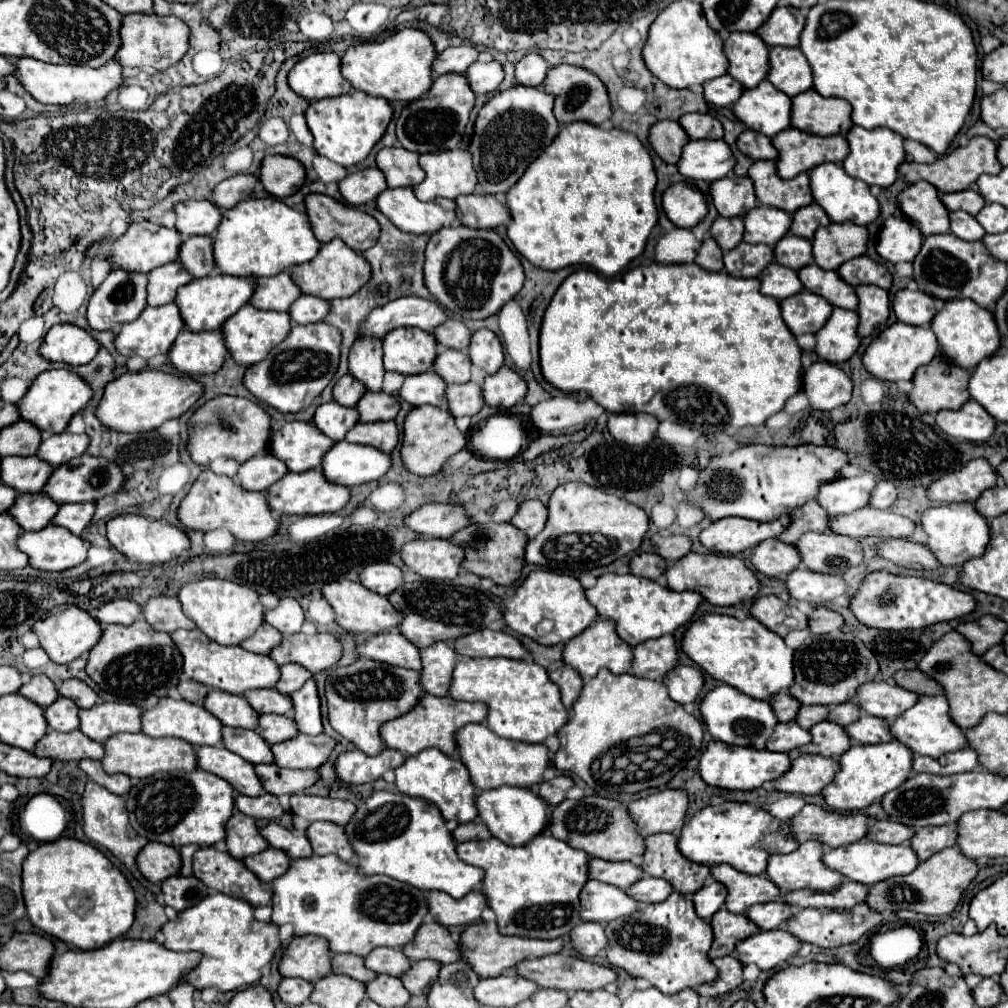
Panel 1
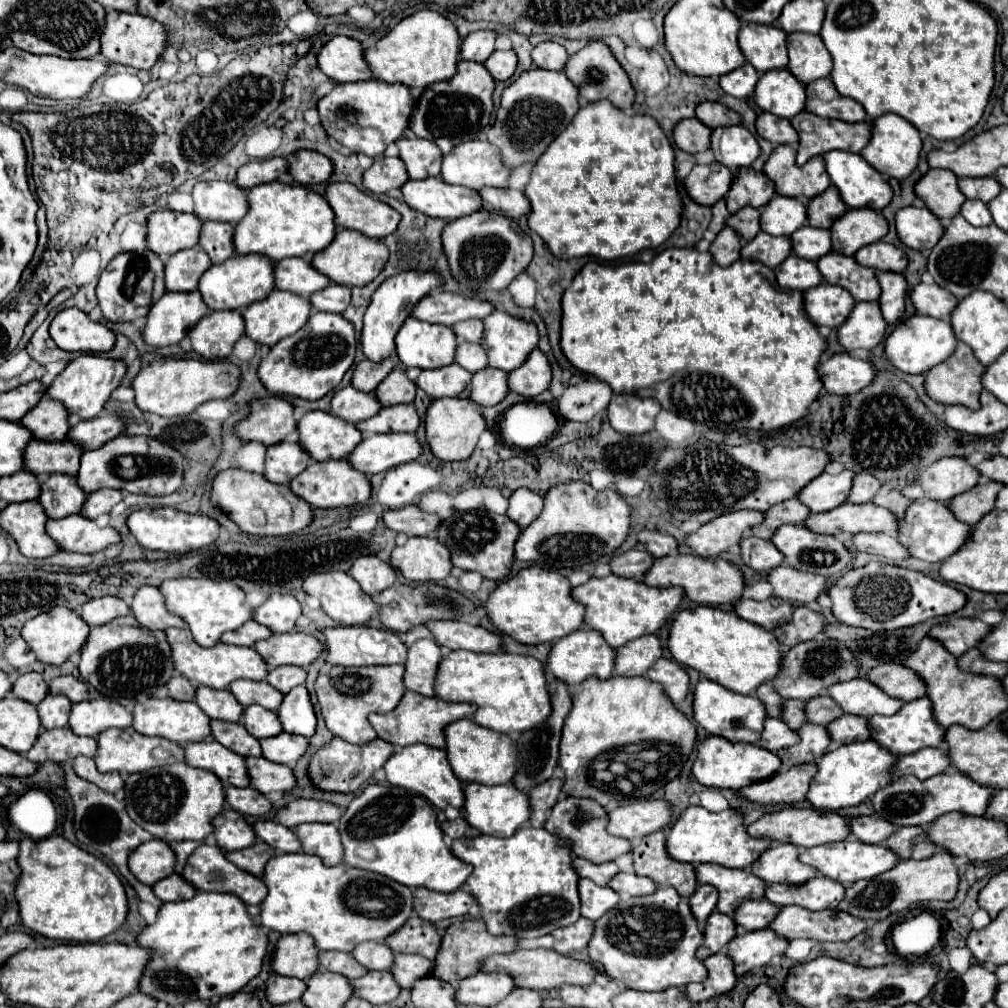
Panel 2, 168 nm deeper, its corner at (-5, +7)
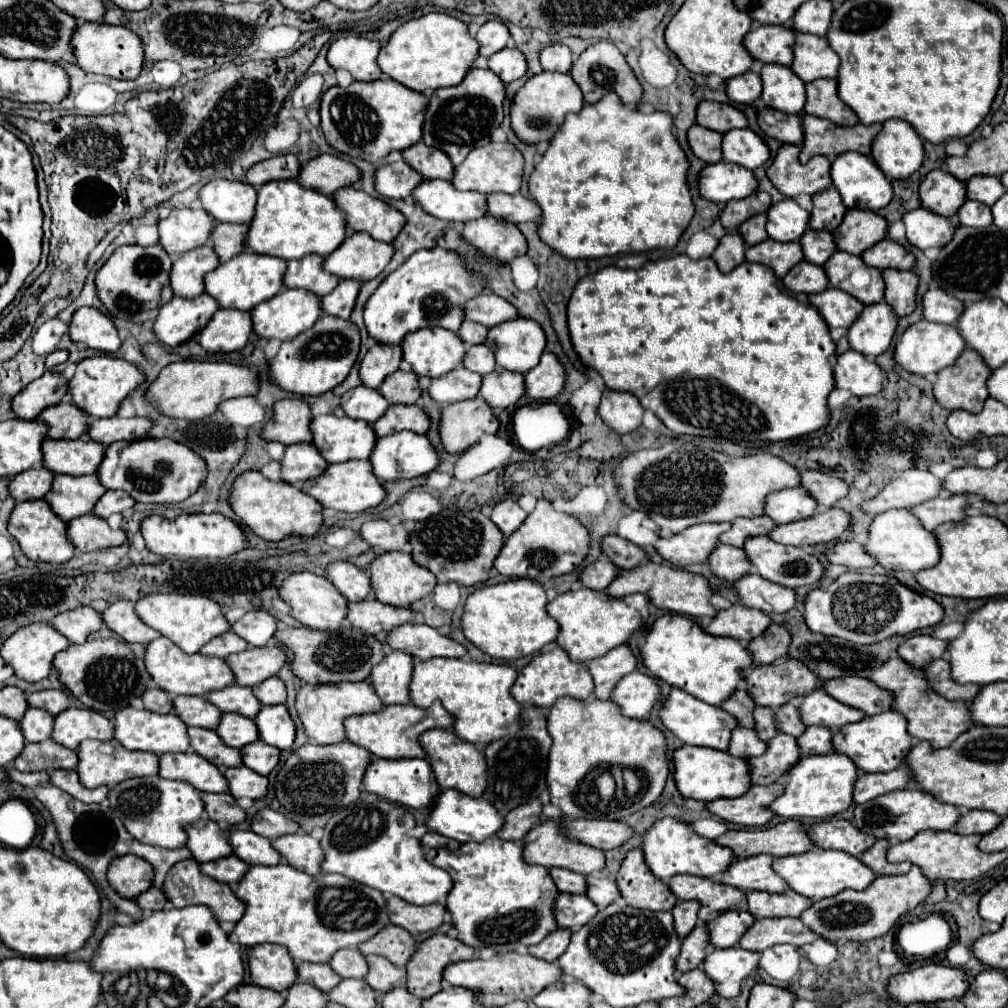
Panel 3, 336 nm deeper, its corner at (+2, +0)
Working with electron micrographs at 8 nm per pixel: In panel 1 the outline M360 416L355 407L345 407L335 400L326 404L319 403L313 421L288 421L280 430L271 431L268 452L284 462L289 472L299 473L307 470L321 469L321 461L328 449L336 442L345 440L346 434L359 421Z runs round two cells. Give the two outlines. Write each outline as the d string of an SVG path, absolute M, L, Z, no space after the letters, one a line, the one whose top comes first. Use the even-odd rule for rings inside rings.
M332 400L326 404L319 403L314 413L313 424L336 443L345 440L346 434L359 419L357 408L345 407Z
M288 421L280 430L271 431L268 452L284 462L289 472L321 469L321 461L334 440L329 439L313 421Z

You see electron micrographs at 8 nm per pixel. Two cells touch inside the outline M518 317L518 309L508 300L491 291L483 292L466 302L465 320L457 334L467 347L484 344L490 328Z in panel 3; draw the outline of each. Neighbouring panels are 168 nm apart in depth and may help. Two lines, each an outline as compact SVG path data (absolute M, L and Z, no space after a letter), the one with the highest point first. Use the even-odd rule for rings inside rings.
M483 292L466 302L465 319L472 320L493 328L506 321L519 317L518 309L502 296L493 292Z
M465 319L457 334L460 336L460 339L464 342L465 346L472 347L474 345L487 343L488 331L490 331L488 326Z

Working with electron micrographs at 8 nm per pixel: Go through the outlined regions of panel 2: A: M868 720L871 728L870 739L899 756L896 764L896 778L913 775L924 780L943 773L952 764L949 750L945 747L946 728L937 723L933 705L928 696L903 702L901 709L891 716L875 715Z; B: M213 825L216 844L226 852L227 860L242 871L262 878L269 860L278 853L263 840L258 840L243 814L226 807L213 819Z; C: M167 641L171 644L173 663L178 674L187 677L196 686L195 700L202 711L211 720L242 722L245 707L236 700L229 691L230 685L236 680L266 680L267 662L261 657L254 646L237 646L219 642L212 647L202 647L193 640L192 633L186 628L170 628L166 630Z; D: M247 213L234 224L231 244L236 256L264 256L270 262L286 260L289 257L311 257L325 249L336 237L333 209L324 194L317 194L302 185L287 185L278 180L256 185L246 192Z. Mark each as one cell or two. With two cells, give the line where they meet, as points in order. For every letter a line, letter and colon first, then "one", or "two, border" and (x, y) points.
A: two, border (944, 747), (929, 746), (910, 754), (899, 756)
B: two, border (258, 840), (244, 848), (228, 850), (226, 852)
C: two, border (196, 686), (206, 685), (218, 689), (228, 688)
D: one

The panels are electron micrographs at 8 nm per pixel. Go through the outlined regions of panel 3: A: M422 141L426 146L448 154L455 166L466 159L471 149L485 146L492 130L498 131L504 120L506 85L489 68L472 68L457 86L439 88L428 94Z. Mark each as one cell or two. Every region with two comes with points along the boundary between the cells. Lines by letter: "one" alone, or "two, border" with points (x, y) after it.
A: one

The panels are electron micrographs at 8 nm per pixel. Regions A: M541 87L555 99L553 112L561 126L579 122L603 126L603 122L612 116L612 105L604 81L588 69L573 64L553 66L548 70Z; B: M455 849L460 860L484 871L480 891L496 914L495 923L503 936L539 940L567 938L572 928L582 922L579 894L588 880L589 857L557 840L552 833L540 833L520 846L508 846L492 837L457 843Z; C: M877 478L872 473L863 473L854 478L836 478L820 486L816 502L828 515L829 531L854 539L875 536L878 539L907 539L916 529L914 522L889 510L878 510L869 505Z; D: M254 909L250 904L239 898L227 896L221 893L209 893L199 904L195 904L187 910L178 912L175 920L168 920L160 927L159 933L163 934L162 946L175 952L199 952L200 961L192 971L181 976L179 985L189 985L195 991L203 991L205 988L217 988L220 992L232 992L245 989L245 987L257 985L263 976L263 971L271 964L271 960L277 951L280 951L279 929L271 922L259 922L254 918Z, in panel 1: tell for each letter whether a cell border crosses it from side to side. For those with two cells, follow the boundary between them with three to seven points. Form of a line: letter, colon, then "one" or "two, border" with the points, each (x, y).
A: one
B: one
C: two, border (868, 505), (852, 510), (849, 513), (828, 516)
D: one

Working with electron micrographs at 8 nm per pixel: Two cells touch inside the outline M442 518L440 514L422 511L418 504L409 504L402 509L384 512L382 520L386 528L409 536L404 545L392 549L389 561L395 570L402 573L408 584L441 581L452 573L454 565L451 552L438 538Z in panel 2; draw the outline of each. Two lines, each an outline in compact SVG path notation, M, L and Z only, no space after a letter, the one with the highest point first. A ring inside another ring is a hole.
M409 504L402 509L387 510L382 517L386 528L406 535L438 538L442 516L426 513L418 504Z
M413 536L390 552L393 568L402 573L408 584L441 581L454 565L451 552L439 538Z

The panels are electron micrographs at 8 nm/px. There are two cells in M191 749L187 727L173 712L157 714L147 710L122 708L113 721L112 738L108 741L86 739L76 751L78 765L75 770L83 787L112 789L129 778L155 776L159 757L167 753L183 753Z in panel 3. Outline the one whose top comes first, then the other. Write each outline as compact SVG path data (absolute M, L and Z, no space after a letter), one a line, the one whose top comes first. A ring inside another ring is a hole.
M122 708L120 712L116 712L113 721L112 739L123 748L127 748L127 751L150 752L158 757L167 753L183 753L191 749L187 727L173 712L157 714L147 710Z
M112 738L108 741L82 740L76 754L78 765L75 770L78 774L79 784L88 789L99 787L112 789L115 784L120 784L129 778L155 776L159 769L158 755L144 751L127 751L127 748L123 748Z

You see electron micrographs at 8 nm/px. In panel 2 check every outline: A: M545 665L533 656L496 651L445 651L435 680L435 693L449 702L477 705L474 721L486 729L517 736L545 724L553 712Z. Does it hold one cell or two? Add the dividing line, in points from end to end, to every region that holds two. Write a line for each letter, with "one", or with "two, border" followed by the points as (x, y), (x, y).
A: one

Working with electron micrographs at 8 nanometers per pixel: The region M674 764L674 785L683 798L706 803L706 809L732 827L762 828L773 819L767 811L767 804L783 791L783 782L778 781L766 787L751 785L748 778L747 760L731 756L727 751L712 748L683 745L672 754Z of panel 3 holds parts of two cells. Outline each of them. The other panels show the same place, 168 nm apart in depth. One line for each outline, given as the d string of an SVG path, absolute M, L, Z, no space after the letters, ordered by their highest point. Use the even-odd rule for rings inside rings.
M683 745L672 754L671 761L674 764L674 785L683 798L708 803L720 798L743 796L751 787L747 760L731 756L727 751Z
M782 781L768 784L766 787L751 785L743 796L711 800L705 806L712 815L732 827L762 828L774 816L767 811L767 804L774 801L781 791L783 791Z

